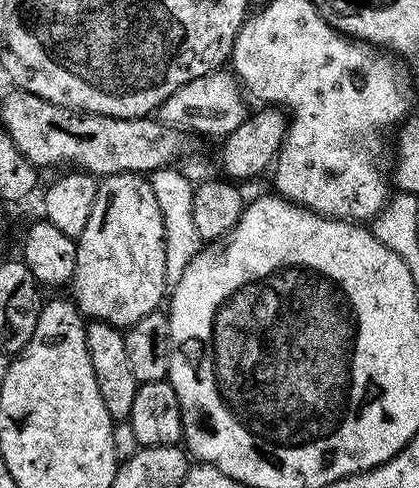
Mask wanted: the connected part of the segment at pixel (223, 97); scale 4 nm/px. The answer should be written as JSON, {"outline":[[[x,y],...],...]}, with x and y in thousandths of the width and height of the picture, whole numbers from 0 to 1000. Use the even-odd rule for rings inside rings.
{"outline":[[[525,141],[432,174],[422,191],[406,195],[379,217],[375,242],[379,250],[418,260],[427,268],[470,268],[480,277],[535,281],[556,273],[594,238],[587,209],[592,211],[592,205],[568,160],[549,143]]]}

